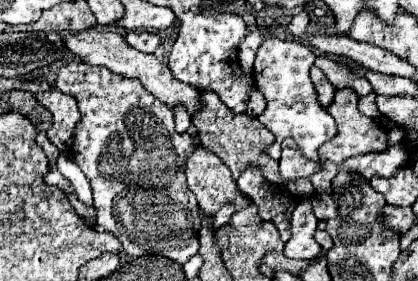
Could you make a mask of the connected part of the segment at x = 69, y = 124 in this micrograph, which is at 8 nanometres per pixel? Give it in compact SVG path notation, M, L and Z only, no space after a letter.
M52 88L48 92L38 92L36 98L44 108L52 112L52 118L54 118L52 128L46 132L48 140L56 144L62 152L68 150L68 146L72 144L74 126L80 120L80 112L78 112L74 96L64 94L58 88Z

